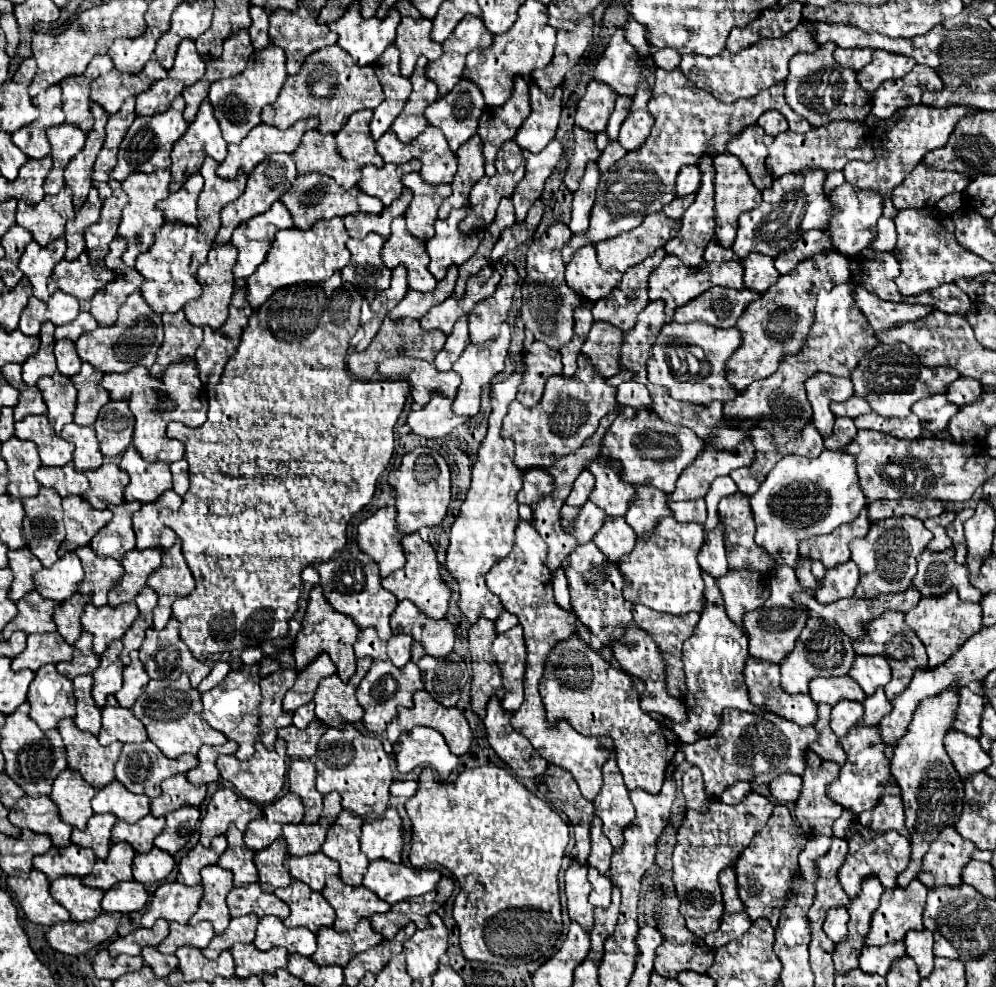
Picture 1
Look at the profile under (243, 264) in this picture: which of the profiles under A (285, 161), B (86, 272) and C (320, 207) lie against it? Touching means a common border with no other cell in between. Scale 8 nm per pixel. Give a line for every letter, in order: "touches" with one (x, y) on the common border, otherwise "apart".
A: touches (252, 216)
B: apart
C: touches (289, 212)

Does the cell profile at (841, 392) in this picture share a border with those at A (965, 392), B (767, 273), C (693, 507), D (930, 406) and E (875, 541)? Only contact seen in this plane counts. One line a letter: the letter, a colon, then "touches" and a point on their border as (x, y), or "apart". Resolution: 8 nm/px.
A: apart
B: apart
C: apart
D: apart
E: apart

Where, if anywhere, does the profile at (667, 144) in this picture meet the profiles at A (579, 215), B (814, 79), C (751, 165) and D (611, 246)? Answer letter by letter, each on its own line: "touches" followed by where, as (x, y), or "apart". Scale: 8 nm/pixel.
A: touches (592, 207)
B: touches (793, 109)
C: touches (738, 135)
D: touches (630, 229)

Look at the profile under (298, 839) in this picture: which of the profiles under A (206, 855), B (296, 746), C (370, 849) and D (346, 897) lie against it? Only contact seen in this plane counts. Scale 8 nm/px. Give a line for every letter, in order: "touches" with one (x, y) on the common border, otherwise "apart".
A: apart
B: apart
C: apart
D: apart

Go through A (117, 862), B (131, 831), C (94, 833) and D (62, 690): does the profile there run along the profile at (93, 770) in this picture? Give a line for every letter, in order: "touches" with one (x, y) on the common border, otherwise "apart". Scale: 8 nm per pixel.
A: apart
B: apart
C: apart
D: touches (62, 719)

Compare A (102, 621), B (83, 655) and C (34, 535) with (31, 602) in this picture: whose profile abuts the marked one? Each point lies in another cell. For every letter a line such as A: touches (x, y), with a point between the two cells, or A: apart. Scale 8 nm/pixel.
A: apart
B: apart
C: apart

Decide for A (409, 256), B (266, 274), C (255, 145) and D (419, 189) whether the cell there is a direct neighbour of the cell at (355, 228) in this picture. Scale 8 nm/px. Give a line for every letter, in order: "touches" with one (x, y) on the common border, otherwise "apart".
A: touches (390, 225)
B: touches (345, 227)
C: apart
D: touches (411, 198)

